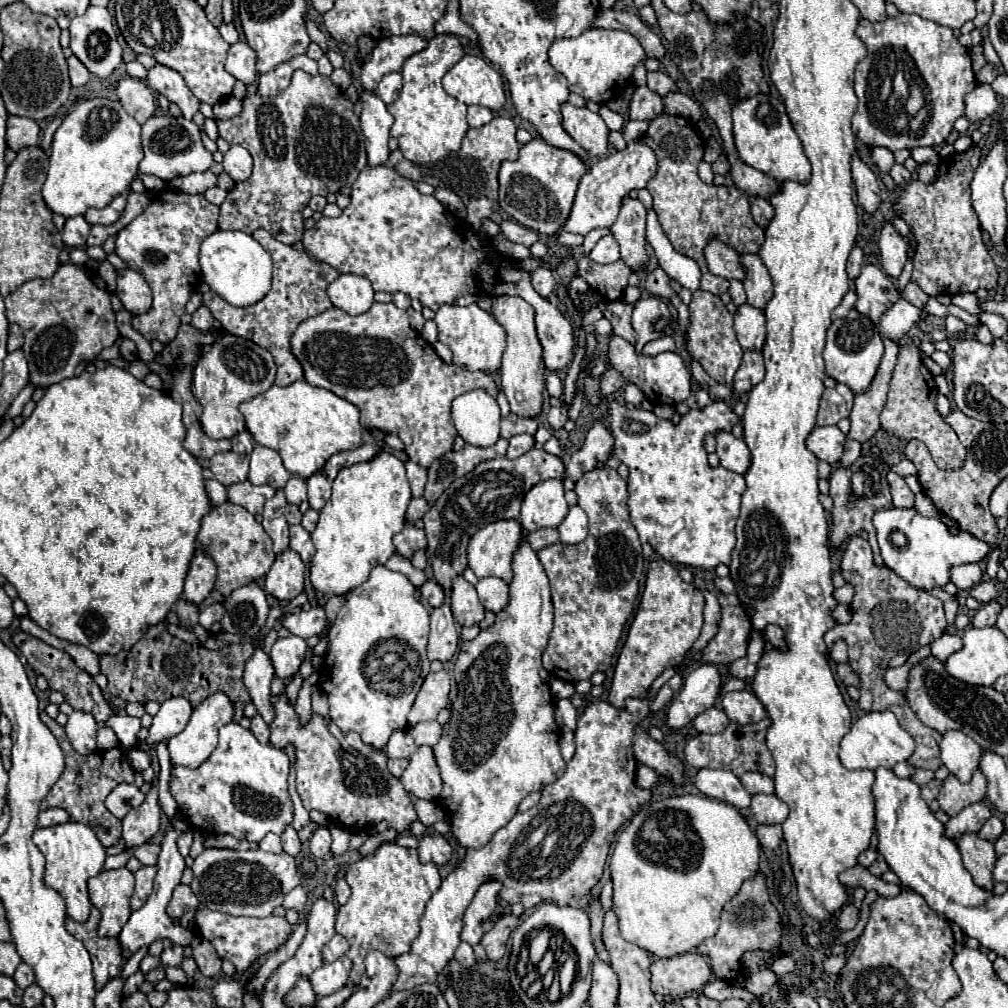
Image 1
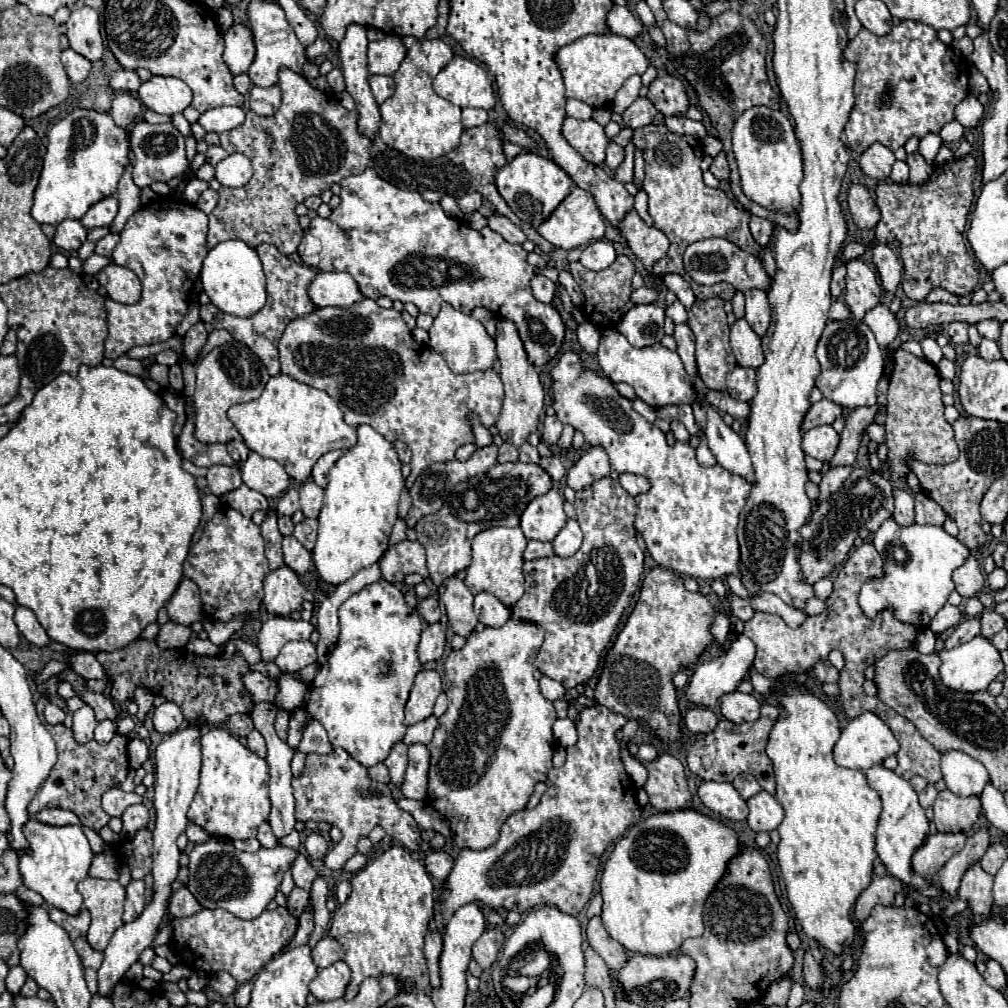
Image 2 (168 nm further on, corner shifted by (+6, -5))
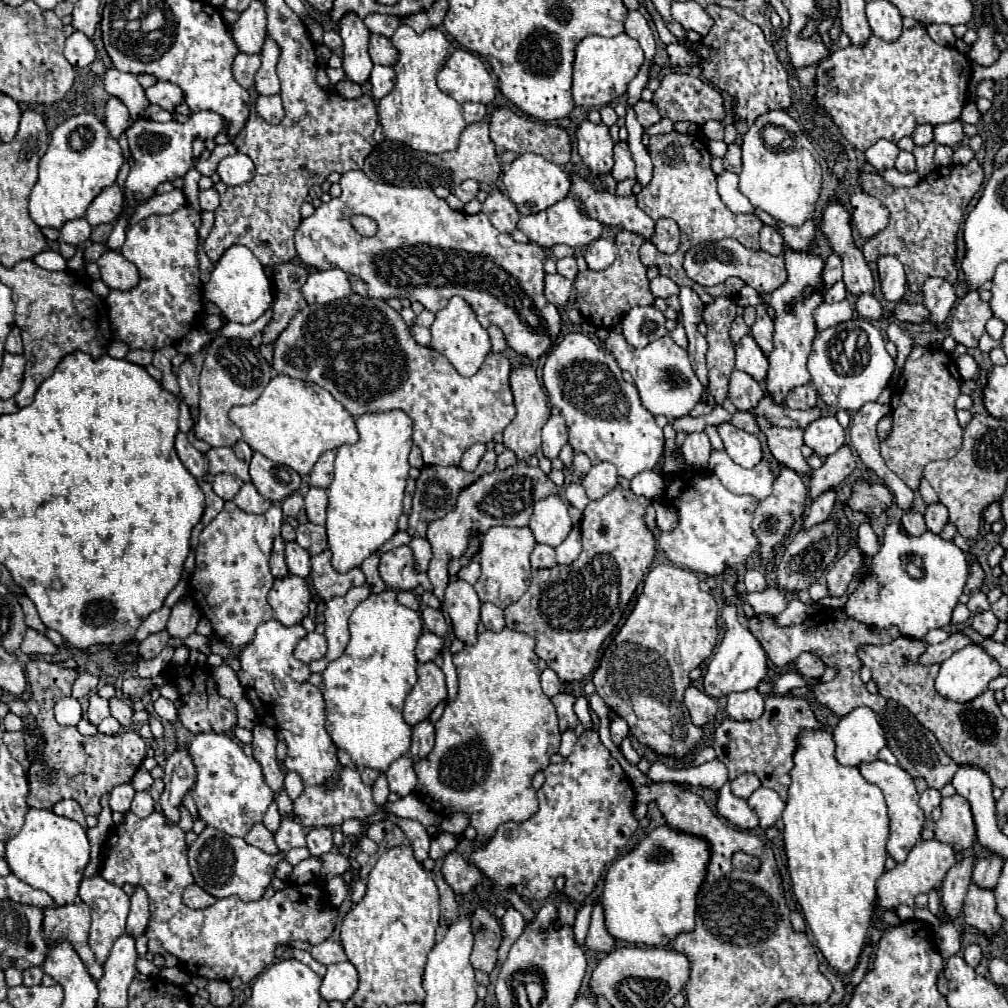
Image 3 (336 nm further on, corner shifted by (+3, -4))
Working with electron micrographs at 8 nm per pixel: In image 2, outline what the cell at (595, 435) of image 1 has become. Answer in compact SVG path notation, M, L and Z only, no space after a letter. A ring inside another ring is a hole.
M595 446L589 448L569 470L567 474L567 486L571 486L575 492L591 486L595 480L601 480L609 476L609 458L603 448Z

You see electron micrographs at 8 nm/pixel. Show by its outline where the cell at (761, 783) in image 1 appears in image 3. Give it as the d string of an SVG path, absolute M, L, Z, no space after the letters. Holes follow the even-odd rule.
M742 773L730 785L732 785L734 795L738 795L740 799L748 799L762 783L760 783L760 779L754 773Z

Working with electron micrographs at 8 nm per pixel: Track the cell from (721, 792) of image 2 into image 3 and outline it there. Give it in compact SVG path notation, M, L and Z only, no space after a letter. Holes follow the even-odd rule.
M728 783L718 789L716 809L724 819L728 819L738 829L754 829L754 827L758 827L756 813L750 809L750 805L744 799L740 799L740 797L736 797L732 793Z

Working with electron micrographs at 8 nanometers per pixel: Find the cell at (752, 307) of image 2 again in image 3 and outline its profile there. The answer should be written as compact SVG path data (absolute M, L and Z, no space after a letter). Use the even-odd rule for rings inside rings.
M764 303L756 305L756 323L750 327L752 337L760 345L760 349L768 355L772 351L772 335L774 335L774 323L768 315L768 307Z

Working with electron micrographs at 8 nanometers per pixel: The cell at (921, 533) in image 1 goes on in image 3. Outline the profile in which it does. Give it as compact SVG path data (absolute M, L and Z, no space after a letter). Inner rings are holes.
M902 525L884 527L884 539L878 555L874 555L868 575L860 587L848 597L846 611L850 617L886 629L896 625L904 637L924 639L932 629L946 627L962 589L966 585L968 565L960 547L936 533L908 535ZM920 569L920 577L918 577ZM914 571L914 573L910 573Z

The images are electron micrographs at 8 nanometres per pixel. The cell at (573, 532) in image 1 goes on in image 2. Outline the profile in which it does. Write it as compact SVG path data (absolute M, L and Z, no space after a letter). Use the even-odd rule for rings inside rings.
M567 520L565 528L563 528L563 530L555 536L555 540L553 540L555 554L561 556L561 558L573 556L573 554L579 550L581 540L583 540L583 534L581 534L581 528L579 528L577 520Z

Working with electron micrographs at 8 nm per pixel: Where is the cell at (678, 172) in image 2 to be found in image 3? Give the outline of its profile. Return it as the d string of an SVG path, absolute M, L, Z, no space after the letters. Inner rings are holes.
M668 133L668 135L652 135L648 143L648 153L654 163L654 177L650 185L646 185L636 197L642 211L646 211L652 219L674 219L680 227L680 247L671 255L660 253L649 241L642 244L639 250L640 260L646 267L658 267L660 275L668 275L676 285L688 285L692 287L704 305L712 303L716 297L736 297L738 291L744 287L740 279L728 279L716 287L702 287L694 283L682 267L682 259L688 249L692 249L700 241L718 241L724 237L738 239L744 247L752 251L760 251L758 245L758 231L762 227L762 221L754 213L732 213L720 199L716 189L716 177L710 169L710 153L700 143L700 139L692 135L682 133Z

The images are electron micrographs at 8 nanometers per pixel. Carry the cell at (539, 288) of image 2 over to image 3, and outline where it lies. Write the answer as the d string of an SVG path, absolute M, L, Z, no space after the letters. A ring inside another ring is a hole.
M558 273L544 277L544 295L556 307L566 305L566 301L570 299L570 293L572 293L572 281L568 281L566 277Z

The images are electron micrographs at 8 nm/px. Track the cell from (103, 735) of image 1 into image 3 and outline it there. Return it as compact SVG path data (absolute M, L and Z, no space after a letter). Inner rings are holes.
M106 717L100 725L98 725L98 731L104 733L104 735L114 735L120 731L120 723L114 719L114 717Z

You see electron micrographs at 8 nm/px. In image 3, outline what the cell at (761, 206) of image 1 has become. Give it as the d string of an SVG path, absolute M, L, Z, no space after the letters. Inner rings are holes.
M764 225L762 231L760 231L760 247L762 251L770 253L770 255L782 255L782 235L770 227L770 225Z

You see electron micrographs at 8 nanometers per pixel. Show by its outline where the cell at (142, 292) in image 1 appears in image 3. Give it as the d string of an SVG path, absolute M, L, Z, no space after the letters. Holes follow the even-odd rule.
M106 251L98 261L100 267L100 279L110 287L118 291L130 291L138 285L140 275L138 267L124 259L118 251Z

